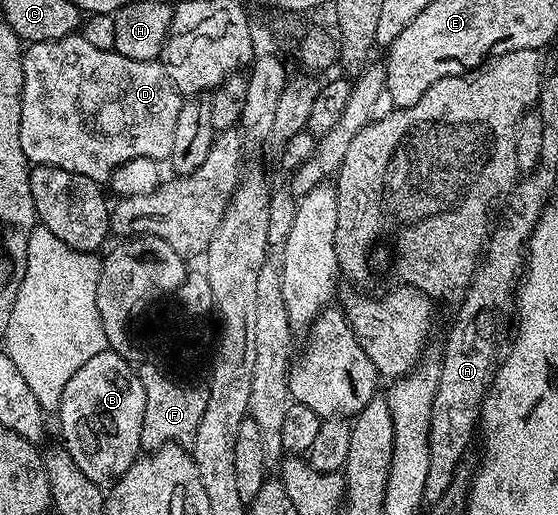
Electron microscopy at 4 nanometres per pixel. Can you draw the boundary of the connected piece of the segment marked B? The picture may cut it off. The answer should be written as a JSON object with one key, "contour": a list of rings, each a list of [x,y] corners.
{"contour":[[[106,350],[95,354],[91,362],[71,374],[59,409],[63,447],[79,462],[79,470],[91,482],[112,486],[138,460],[142,451],[144,405],[143,386],[134,365],[118,352]]]}

